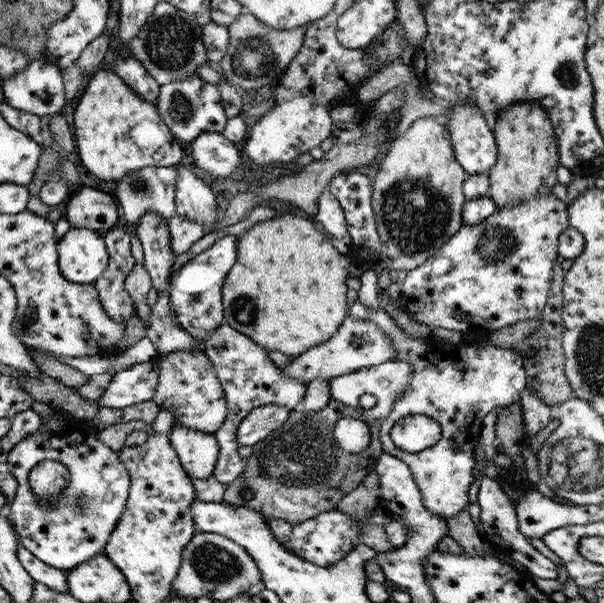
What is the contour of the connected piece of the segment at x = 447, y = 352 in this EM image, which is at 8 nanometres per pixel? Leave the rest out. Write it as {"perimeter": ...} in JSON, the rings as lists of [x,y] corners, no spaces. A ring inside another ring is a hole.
{"perimeter":[[[356,300],[349,307],[348,314],[362,320],[373,320],[387,334],[393,342],[393,347],[397,352],[396,361],[406,361],[411,369],[409,376],[409,388],[407,388],[400,399],[394,403],[393,411],[381,420],[379,436],[383,449],[386,453],[403,460],[412,471],[415,483],[418,485],[422,495],[423,505],[439,518],[452,518],[463,512],[469,506],[468,490],[473,482],[475,471],[475,448],[480,443],[480,432],[482,430],[482,420],[488,412],[495,408],[507,407],[519,402],[523,390],[527,388],[527,372],[525,370],[524,358],[518,353],[514,353],[512,348],[500,348],[499,346],[479,346],[470,344],[468,341],[457,344],[442,341],[438,337],[431,335],[429,338],[412,338],[402,330],[392,319],[385,309],[371,310],[366,308],[361,300]],[[410,415],[424,415],[433,418],[440,424],[442,436],[440,440],[430,448],[411,454],[400,450],[391,439],[391,430],[396,421]]]}

